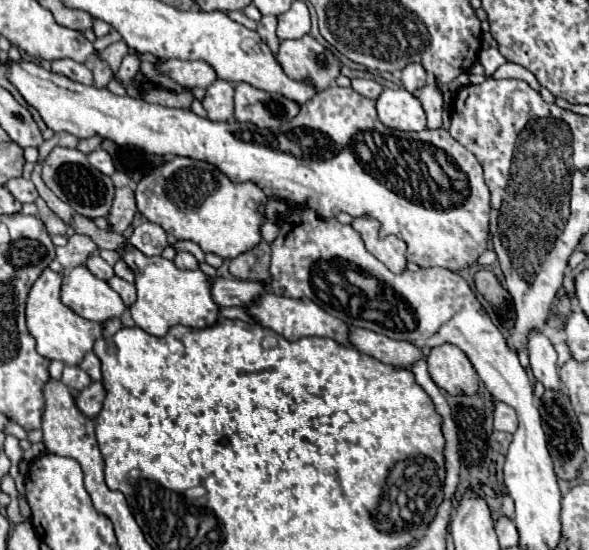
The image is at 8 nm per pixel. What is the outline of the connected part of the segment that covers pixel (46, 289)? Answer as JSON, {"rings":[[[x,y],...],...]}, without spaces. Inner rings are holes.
{"rings":[[[46,268],[28,294],[26,322],[28,322],[28,332],[36,340],[38,354],[42,354],[48,360],[60,360],[68,366],[76,366],[92,350],[94,342],[102,336],[102,326],[98,322],[90,322],[74,314],[68,306],[64,306],[60,300],[60,286],[62,286],[62,274]]]}

